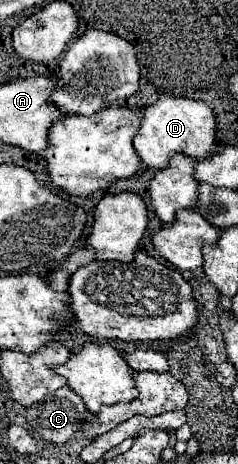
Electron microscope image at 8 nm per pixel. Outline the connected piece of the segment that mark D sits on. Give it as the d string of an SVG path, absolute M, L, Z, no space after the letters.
M162 97L156 105L148 105L142 113L142 123L134 137L134 149L140 161L154 169L164 169L174 153L184 153L192 159L206 159L216 147L212 109L186 97Z

